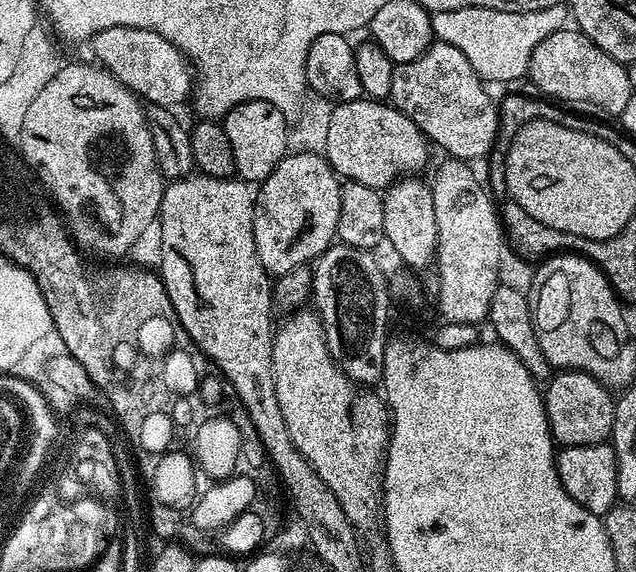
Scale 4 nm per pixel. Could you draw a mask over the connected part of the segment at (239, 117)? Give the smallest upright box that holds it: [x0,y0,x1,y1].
[221,101,289,183]

